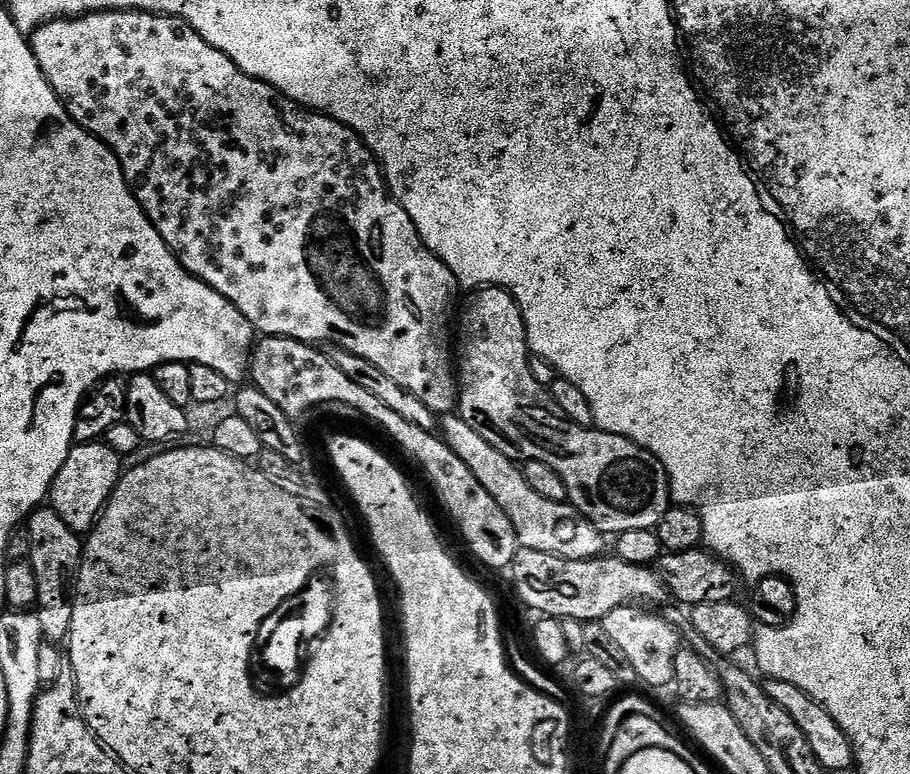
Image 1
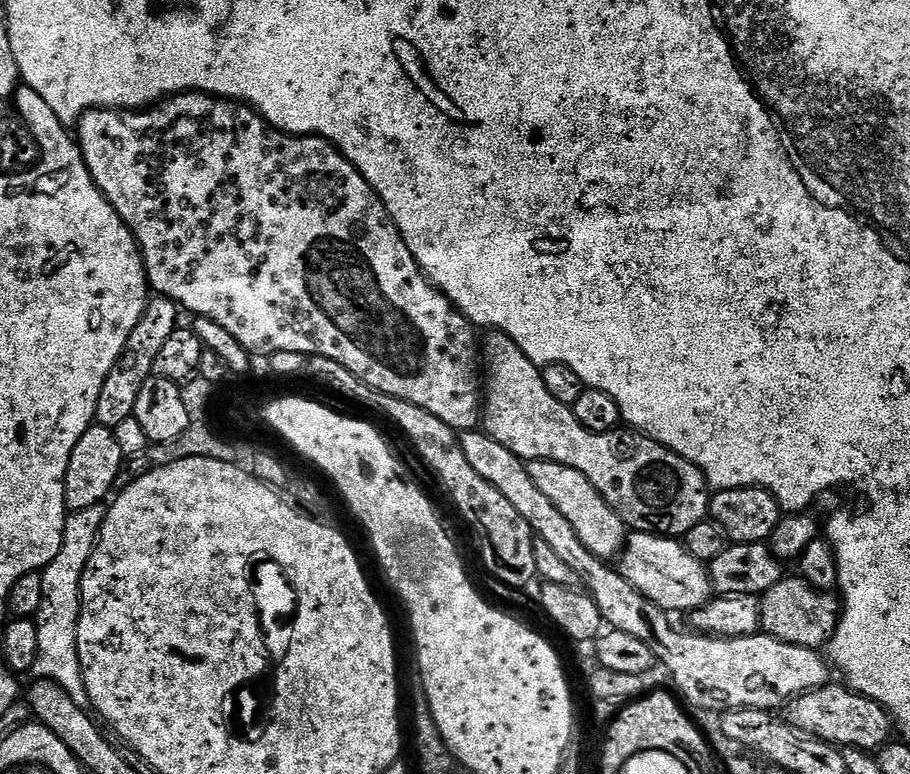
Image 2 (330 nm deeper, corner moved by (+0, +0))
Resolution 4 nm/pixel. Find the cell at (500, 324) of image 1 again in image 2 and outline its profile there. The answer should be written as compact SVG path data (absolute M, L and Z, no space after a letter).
M495 330L489 331L485 336L488 337L485 340L483 337L482 340L482 372L486 377L482 384L482 428L489 436L494 437L498 442L502 442L502 446L506 446L506 450L518 454L521 460L525 462L549 460L550 462L558 462L562 466L570 466L570 470L578 470L578 474L586 474L586 478L590 478L590 486L594 486L594 490L598 490L598 494L602 494L602 498L620 515L624 525L632 532L650 532L657 536L682 538L690 530L694 530L694 526L698 526L698 522L706 519L710 512L710 485L705 480L702 470L698 470L698 466L686 462L686 458L674 454L669 448L662 447L657 440L651 440L649 436L641 436L635 430L617 430L603 432L602 434L594 434L590 430L586 430L586 426L582 426L582 422L578 422L578 418L574 418L569 405L558 402L550 395L550 390L546 390L546 382L542 382L541 369L534 362L530 362L530 358L526 354L522 354L522 350L512 339Z

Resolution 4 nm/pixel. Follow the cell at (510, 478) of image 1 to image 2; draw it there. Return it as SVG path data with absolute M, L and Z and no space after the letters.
M632 532L619 557L618 571L628 579L630 586L637 588L647 600L653 600L665 612L691 614L706 603L704 588L700 585L706 580L705 565L695 560L679 539L650 532Z

